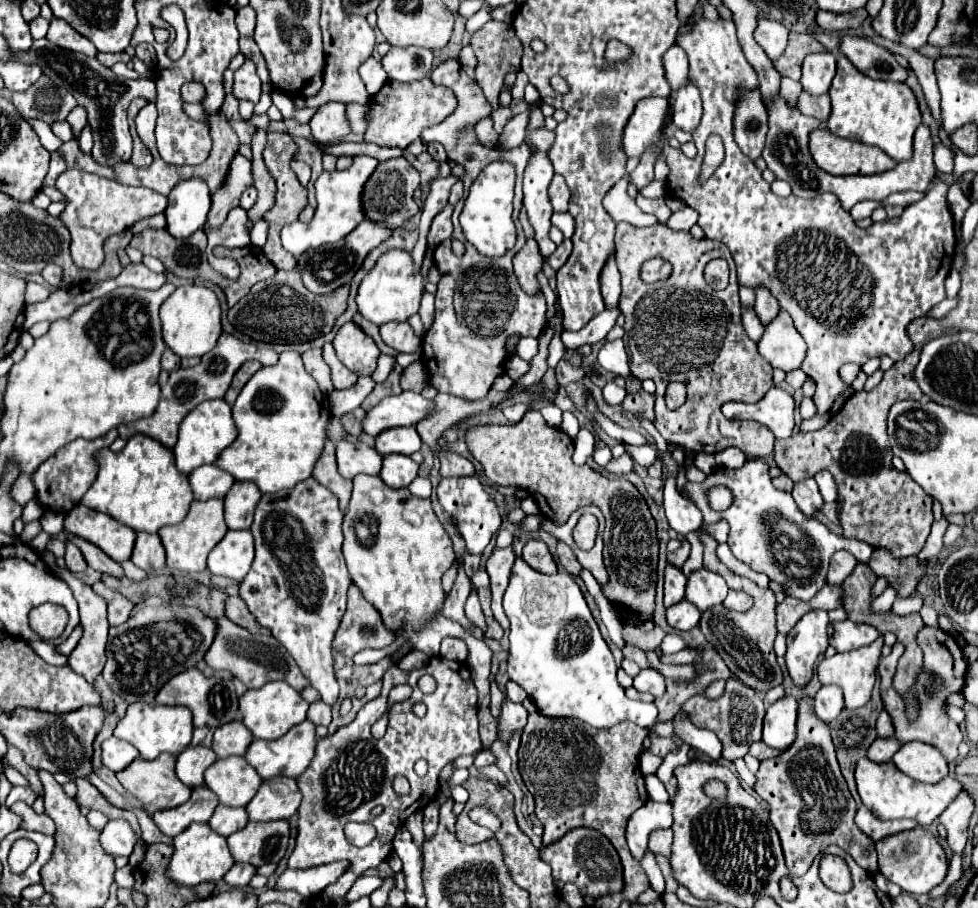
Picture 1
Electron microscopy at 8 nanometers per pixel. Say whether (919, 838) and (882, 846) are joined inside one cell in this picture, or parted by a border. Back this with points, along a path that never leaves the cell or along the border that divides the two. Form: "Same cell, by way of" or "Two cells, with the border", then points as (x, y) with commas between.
Same cell, by way of (900, 842)

